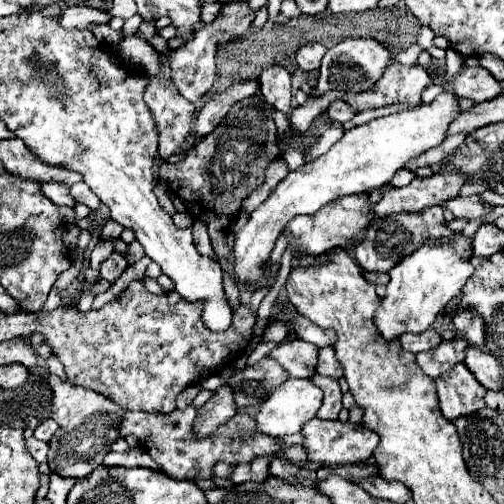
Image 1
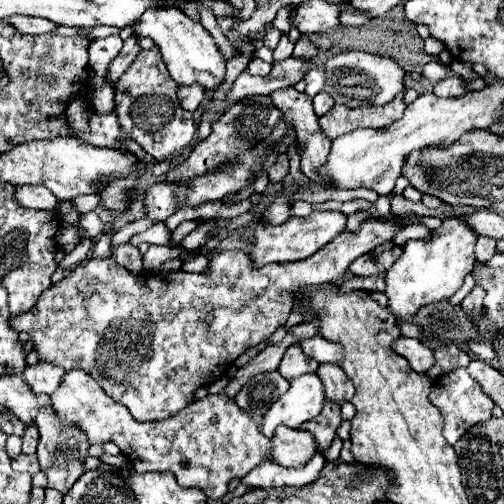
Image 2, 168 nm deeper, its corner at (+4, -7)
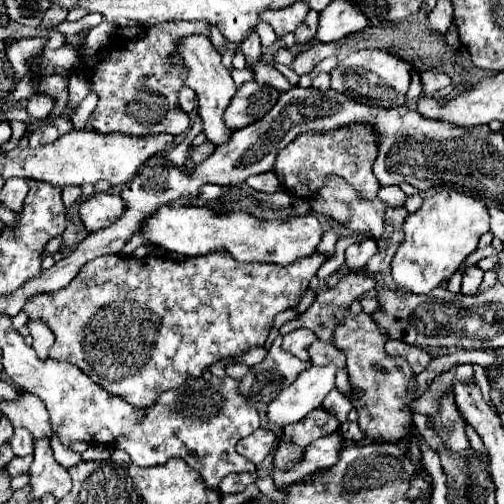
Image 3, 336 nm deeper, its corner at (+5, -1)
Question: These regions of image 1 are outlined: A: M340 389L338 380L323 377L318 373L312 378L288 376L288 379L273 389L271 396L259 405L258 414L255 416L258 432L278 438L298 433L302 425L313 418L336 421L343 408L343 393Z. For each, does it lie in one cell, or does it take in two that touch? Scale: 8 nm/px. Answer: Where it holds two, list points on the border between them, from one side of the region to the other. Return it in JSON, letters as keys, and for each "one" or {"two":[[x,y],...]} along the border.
{"A":{"two":[[310,378],[322,391],[322,401],[315,414],[316,417]]}}

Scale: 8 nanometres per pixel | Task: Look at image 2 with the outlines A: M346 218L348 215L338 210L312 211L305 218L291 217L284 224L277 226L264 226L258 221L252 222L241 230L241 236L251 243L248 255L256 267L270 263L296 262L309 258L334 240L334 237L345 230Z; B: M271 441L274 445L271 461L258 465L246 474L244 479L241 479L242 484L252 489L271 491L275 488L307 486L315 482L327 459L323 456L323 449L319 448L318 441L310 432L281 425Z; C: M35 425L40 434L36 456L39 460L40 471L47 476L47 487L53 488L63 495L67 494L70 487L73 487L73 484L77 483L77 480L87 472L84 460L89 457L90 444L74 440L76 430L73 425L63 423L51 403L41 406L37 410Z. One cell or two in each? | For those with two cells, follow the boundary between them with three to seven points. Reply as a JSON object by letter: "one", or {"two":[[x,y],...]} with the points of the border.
{"A":"one","B":{"two":[[322,454],[315,454],[303,467],[298,468],[271,461]]},"C":"one"}

